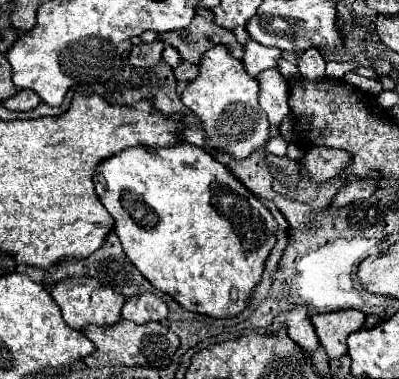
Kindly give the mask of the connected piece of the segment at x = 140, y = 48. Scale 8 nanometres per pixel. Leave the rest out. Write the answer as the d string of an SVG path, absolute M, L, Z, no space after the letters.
M160 40L152 42L152 44L136 44L132 46L130 50L130 64L134 66L144 66L144 68L150 68L150 66L156 66L160 60L162 60L162 50L164 50L164 44Z

